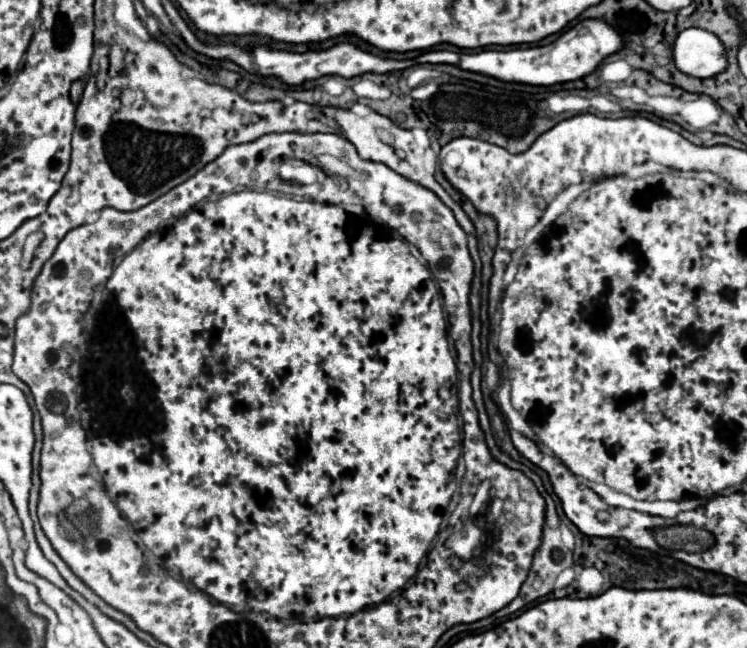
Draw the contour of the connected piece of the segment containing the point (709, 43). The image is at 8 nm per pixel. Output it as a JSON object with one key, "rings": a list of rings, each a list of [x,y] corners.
{"rings":[[[687,28],[673,42],[673,62],[683,74],[711,78],[727,68],[725,46],[703,28]]]}

